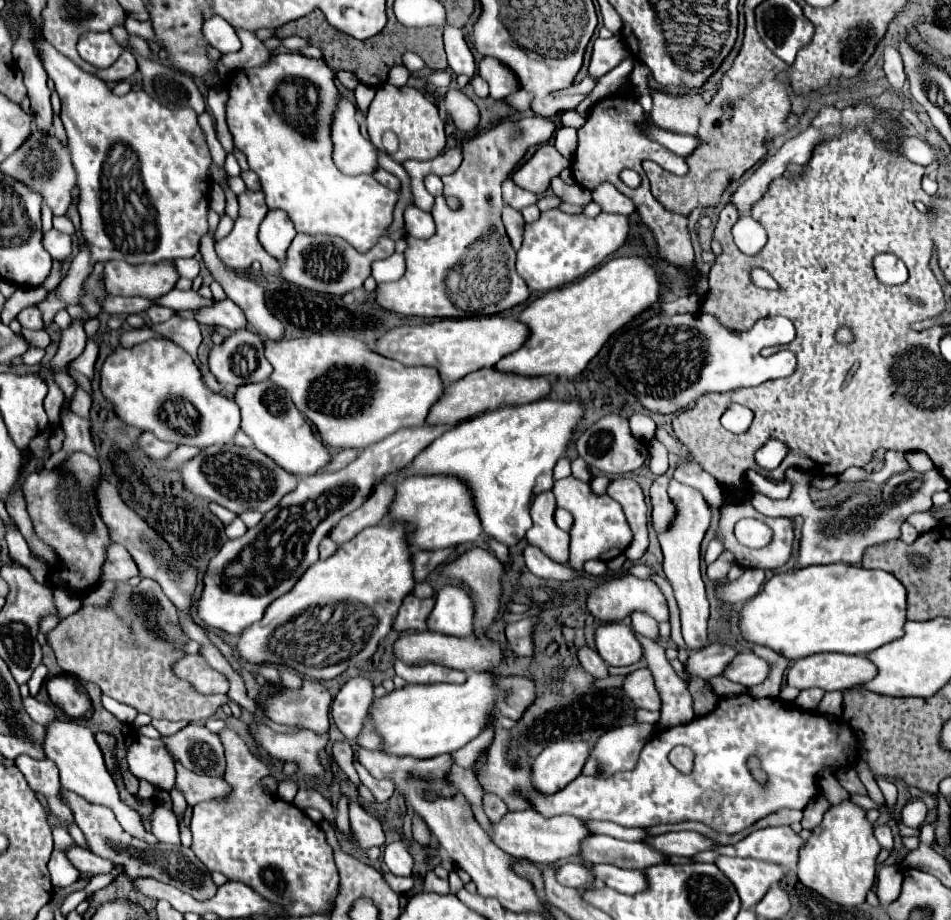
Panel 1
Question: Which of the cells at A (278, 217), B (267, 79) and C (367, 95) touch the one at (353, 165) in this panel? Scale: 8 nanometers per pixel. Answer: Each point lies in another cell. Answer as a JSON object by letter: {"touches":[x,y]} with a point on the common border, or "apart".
{"A":"apart","B":{"touches":[332,149]},"C":{"touches":[357,112]}}

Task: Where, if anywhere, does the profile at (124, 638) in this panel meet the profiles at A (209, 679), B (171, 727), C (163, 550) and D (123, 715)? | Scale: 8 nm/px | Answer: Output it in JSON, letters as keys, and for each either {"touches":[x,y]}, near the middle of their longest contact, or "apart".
{"A":{"touches":[191,683]},"B":{"touches":[171,720]},"C":{"touches":[163,592]},"D":{"touches":[121,702]}}

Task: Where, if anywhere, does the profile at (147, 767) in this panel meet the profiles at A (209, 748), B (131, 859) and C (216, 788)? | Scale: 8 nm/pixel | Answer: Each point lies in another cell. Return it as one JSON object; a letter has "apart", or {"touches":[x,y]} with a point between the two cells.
{"A":{"touches":[167,750]},"B":"apart","C":{"touches":[175,774]}}

